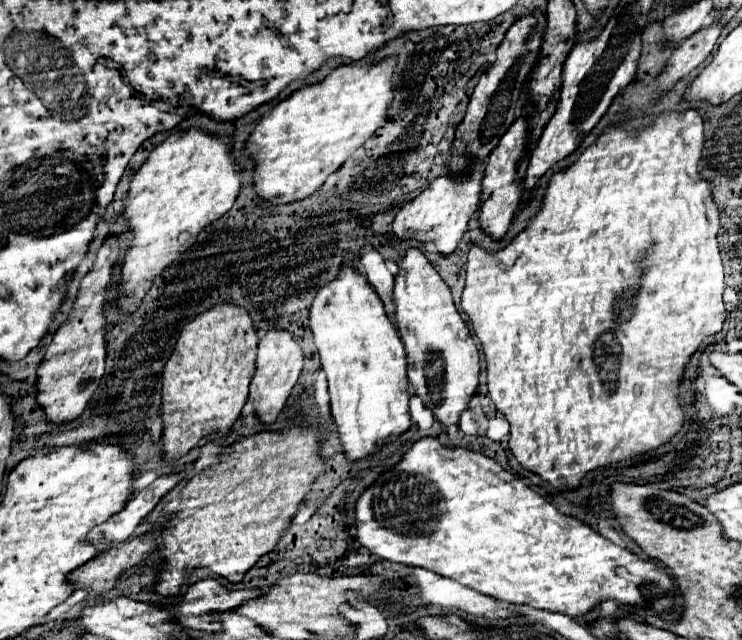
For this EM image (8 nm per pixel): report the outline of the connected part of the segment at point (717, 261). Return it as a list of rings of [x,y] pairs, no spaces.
[[[688,110],[684,114],[672,112],[656,116],[648,128],[638,132],[628,132],[622,126],[606,128],[604,134],[598,136],[598,140],[586,152],[580,154],[576,164],[572,164],[566,172],[552,176],[540,214],[504,250],[492,256],[480,246],[472,246],[468,252],[466,286],[462,292],[460,306],[470,318],[474,334],[480,340],[486,356],[488,394],[496,410],[500,410],[510,422],[508,448],[522,464],[522,468],[538,474],[542,480],[546,480],[559,491],[577,488],[584,476],[592,470],[608,468],[612,464],[630,460],[634,456],[664,446],[684,426],[684,408],[678,400],[678,386],[684,380],[684,368],[690,356],[702,346],[704,338],[718,334],[726,320],[726,310],[722,302],[724,266],[716,240],[720,228],[720,212],[710,196],[710,182],[702,180],[698,174],[702,148],[704,122],[696,110]]]

